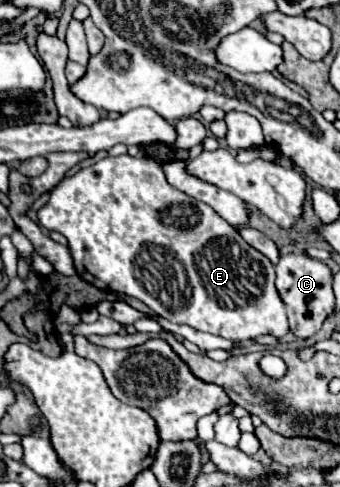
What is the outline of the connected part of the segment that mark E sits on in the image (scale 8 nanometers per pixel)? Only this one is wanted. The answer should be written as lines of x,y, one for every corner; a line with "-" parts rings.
129,154
125,156
107,156
99,162
95,162
93,166
87,166
87,168
81,168
79,172
75,172
73,176
65,176
51,192
49,192
49,202
37,212
37,218
39,218
39,224
47,230
55,230
59,234
63,234
69,242
69,250
71,250
71,256
73,256
73,262
75,262
75,270
77,274
87,280
89,284
97,286
99,290
107,290
107,292
121,292
121,294
127,294
131,298
137,298
141,300
143,304
147,304
153,312
157,312
161,318
167,318
175,324
187,324
195,330
201,330
201,332
209,332
209,334
215,334
215,336
221,336
221,338
227,338
227,340
233,340
233,342
243,342
243,340
253,340
261,334
271,334
271,336
277,336
277,338
283,338
287,332
289,332
289,326
287,326
287,314
285,314
285,304
281,302
279,298
279,292
275,288
275,268
271,266
271,262
267,262
267,258
263,258
263,254
259,254
255,248
247,246
247,242
241,238
241,234
231,226
227,224
211,206
207,206
205,202
199,202
187,194
183,194
181,190
173,188
167,178
165,178
165,172
163,172
163,166
153,160
153,158
133,158

